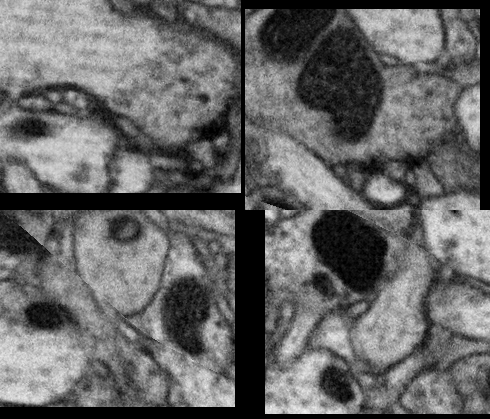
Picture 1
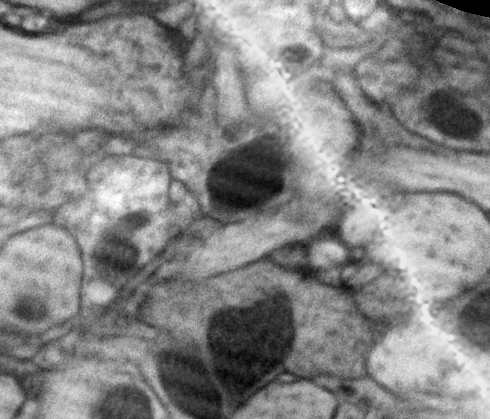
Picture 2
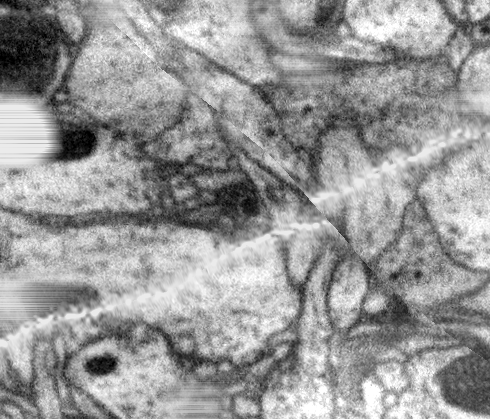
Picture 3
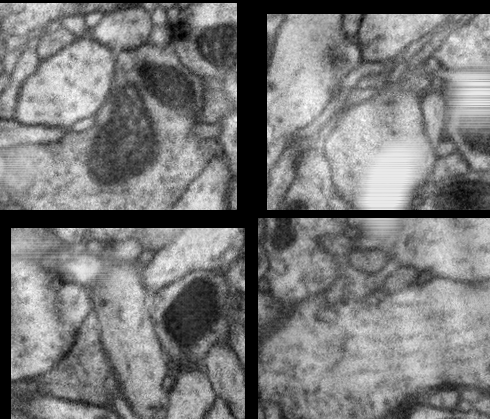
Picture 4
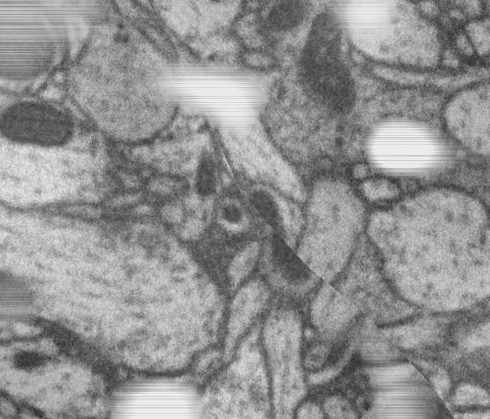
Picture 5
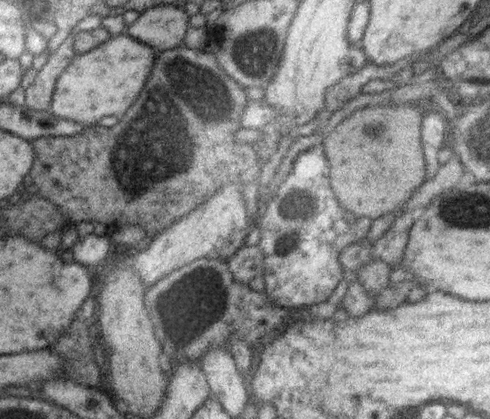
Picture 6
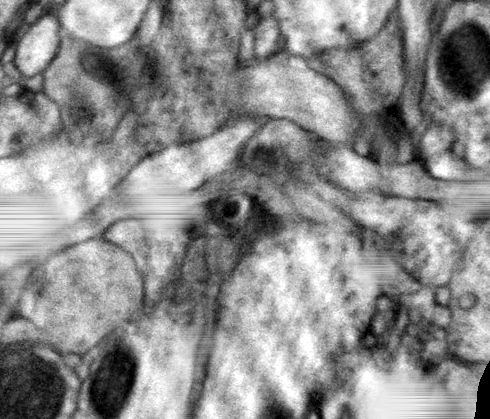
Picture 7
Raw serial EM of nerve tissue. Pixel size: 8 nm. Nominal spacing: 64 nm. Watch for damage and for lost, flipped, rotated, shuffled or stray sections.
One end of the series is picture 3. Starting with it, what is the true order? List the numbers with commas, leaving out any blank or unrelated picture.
3, 7, 5, 4, 6, 2, 1

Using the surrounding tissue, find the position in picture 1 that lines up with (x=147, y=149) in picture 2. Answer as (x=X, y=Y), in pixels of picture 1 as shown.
(x=222, y=17)

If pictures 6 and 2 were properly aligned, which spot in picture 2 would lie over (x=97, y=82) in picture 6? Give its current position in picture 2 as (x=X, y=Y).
(x=288, y=418)

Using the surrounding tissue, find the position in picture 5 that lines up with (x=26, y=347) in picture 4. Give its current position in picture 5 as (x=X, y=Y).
(x=422, y=277)

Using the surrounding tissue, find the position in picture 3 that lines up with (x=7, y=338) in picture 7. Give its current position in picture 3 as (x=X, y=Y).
(x=64, y=26)

